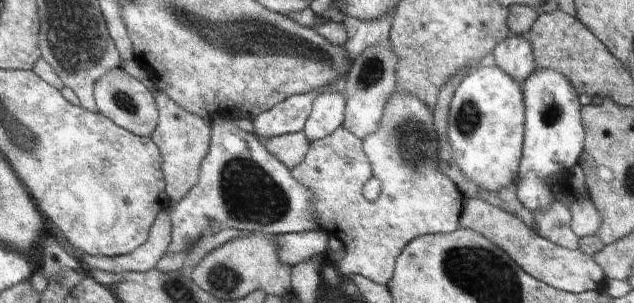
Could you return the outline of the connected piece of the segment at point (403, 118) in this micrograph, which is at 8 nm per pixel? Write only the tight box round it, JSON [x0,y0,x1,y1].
[291,90,469,285]

